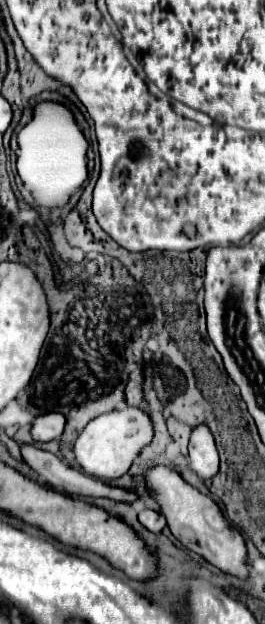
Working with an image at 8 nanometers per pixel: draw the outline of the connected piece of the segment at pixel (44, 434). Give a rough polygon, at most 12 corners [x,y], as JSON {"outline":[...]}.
{"outline":[[48,413],[34,419],[34,441],[58,439],[64,431],[64,415]]}

